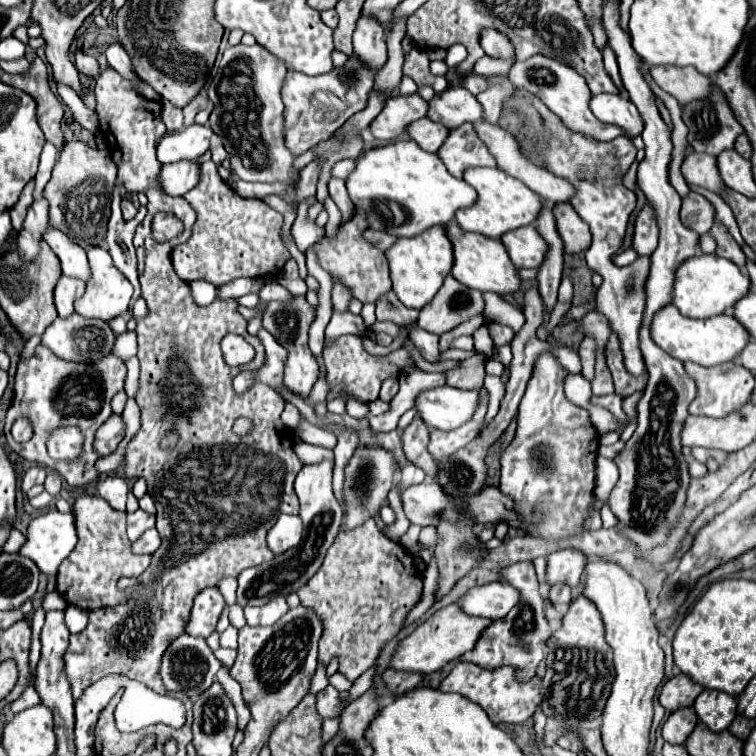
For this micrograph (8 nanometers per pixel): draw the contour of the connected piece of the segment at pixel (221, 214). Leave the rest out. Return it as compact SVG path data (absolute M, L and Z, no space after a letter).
M213 160L201 164L197 186L191 188L191 192L187 192L183 198L195 210L197 220L193 224L191 238L187 242L175 246L173 252L171 252L173 268L175 268L177 276L181 276L181 280L187 280L187 282L193 282L193 280L209 280L215 286L223 286L223 284L227 284L227 282L231 282L235 278L273 276L289 260L289 252L287 252L287 248L281 242L283 214L277 212L277 210L273 210L271 206L267 206L263 200L257 200L257 198L241 198L239 194L235 194L221 180L221 176L217 172L217 164Z

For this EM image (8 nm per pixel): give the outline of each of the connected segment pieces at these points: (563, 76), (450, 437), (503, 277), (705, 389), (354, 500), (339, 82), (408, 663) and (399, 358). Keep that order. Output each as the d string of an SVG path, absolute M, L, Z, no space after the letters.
M535 54L523 62L517 60L509 72L509 82L517 88L525 88L525 90L533 92L545 106L549 106L565 122L565 126L569 126L575 132L587 134L587 136L591 136L595 140L603 140L603 142L615 140L617 136L625 134L623 128L603 124L591 114L591 110L589 110L591 92L589 92L585 80L573 68L569 68L565 62L559 62L559 60L543 56L543 54Z
M479 388L477 392L479 392L479 406L477 406L477 410L475 410L475 414L471 416L469 422L465 422L461 428L449 430L449 432L431 430L427 450L437 462L441 462L443 458L449 458L459 448L465 448L471 440L477 438L477 432L481 428L481 420L485 418L487 406L489 406L489 392L485 388Z
M449 222L445 224L447 236L453 244L453 278L457 278L461 284L481 290L481 292L495 292L495 294L511 294L515 290L519 290L521 280L517 276L517 268L513 266L513 262L509 260L509 254L505 250L505 246L501 244L501 240L489 240L487 236L481 234L473 234L473 232L465 232L459 228L457 222Z
M685 362L685 370L689 370L689 374L697 380L697 398L691 402L689 414L721 418L721 416L727 416L729 412L733 412L733 408L739 408L741 404L751 400L751 394L753 394L753 388L755 388L755 378L741 364L725 362L725 364L719 364L719 366L705 368L705 366L699 366L699 364L693 364L693 362Z
M361 448L355 450L351 462L345 468L345 488L343 488L343 496L345 496L345 506L347 506L347 516L345 516L345 526L355 528L357 524L361 524L361 520L367 520L373 516L373 508L381 508L383 498L387 498L389 490L393 488L393 456L389 456L389 452L381 450L371 450L371 448Z
M355 54L349 56L343 68L333 68L321 76L307 76L299 72L287 72L283 86L283 104L285 104L285 140L291 152L303 154L311 146L317 146L323 140L329 140L333 132L355 112L363 110L367 96L375 84L375 70L369 68Z
M455 604L445 606L437 610L433 616L429 616L421 626L417 626L409 636L405 636L397 644L395 654L391 658L391 668L403 670L403 672L421 672L421 674L431 674L435 670L441 670L447 662L471 650L473 644L477 642L477 636L481 636L487 624L491 624L491 620L465 616Z
M339 336L333 344L323 348L323 360L325 360L325 368L327 368L329 390L341 386L341 392L337 394L337 398L341 398L345 402L353 398L353 400L359 400L359 402L365 402L365 404L377 400L383 378L399 372L405 364L411 364L411 358L409 358L405 348L399 348L399 350L395 350L389 356L383 356L383 358L371 356L363 348L359 336Z

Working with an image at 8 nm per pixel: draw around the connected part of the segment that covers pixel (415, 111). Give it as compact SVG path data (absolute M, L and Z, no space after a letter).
M419 94L391 96L369 130L377 140L393 140L403 134L405 126L427 114L427 102Z

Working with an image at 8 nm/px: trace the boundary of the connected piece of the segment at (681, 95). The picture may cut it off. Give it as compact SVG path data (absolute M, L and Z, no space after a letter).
M651 66L651 78L657 86L679 100L679 104L687 104L689 100L699 100L709 94L711 80L699 74L695 68L675 68L675 66Z

